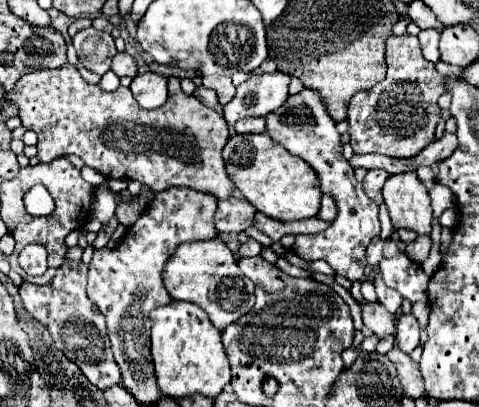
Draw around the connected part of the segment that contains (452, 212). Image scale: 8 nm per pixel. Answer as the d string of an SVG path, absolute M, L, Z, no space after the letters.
M455 208L445 210L445 212L443 212L443 214L440 216L441 226L449 229L455 229L458 221L458 212Z

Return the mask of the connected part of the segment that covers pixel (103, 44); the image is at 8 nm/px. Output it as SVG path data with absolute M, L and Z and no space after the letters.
M85 28L73 36L73 44L77 48L79 62L85 68L101 76L111 70L111 60L117 54L111 34L99 32L95 28Z

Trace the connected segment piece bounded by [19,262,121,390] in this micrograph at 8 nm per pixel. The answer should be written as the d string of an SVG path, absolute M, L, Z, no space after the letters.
M65 262L61 268L57 268L55 278L45 286L23 282L19 286L19 296L23 300L25 310L33 318L37 318L43 326L49 328L55 348L61 350L71 362L75 362L91 384L95 384L99 390L107 390L109 386L121 380L121 374L111 352L105 318L97 310L97 306L89 300L85 284L87 284L87 266Z

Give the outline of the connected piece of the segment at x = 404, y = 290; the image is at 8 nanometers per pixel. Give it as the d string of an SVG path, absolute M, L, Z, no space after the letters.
M405 254L383 258L379 262L379 270L385 284L403 294L403 298L409 298L411 302L427 298L427 274L417 262L409 260Z

